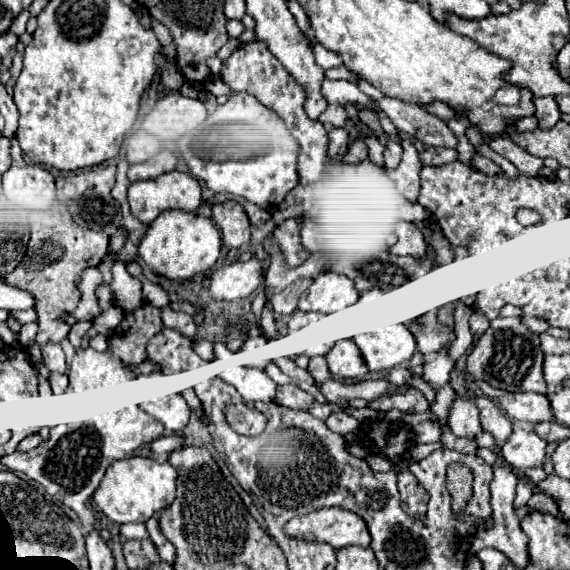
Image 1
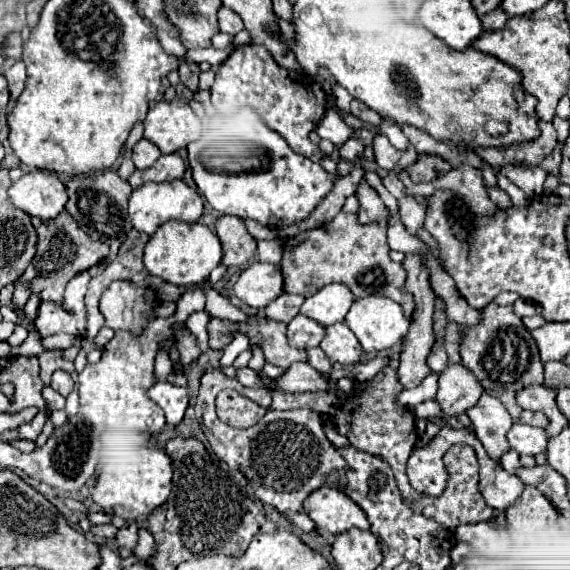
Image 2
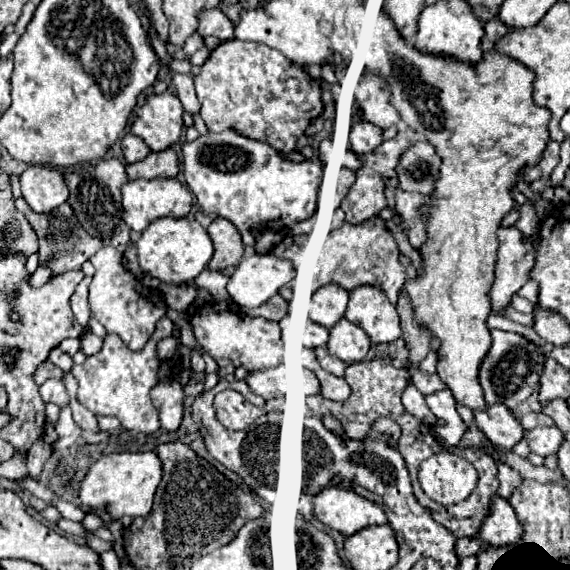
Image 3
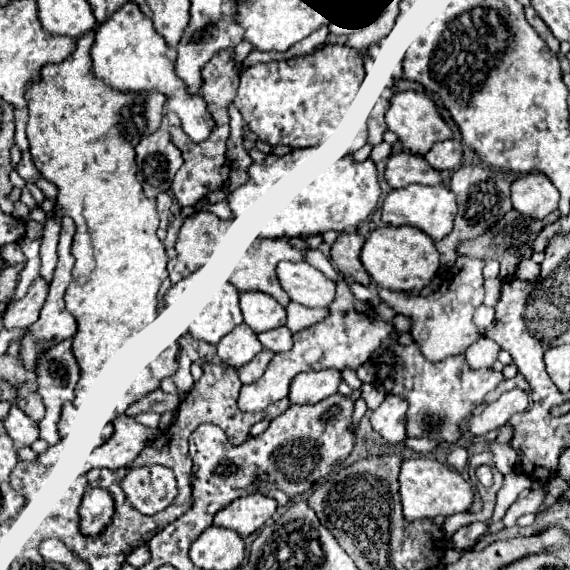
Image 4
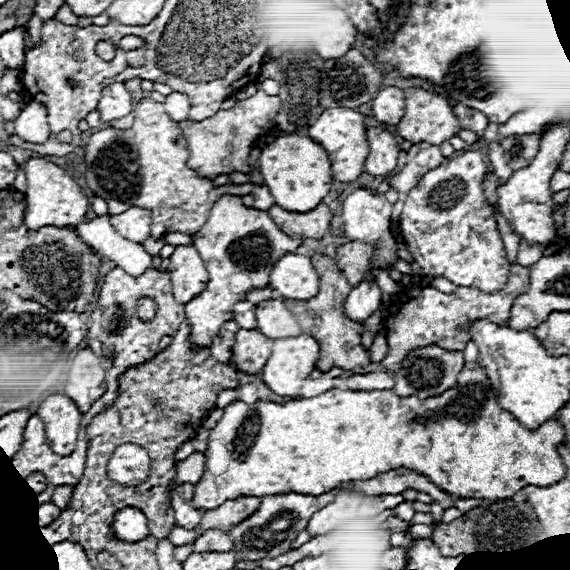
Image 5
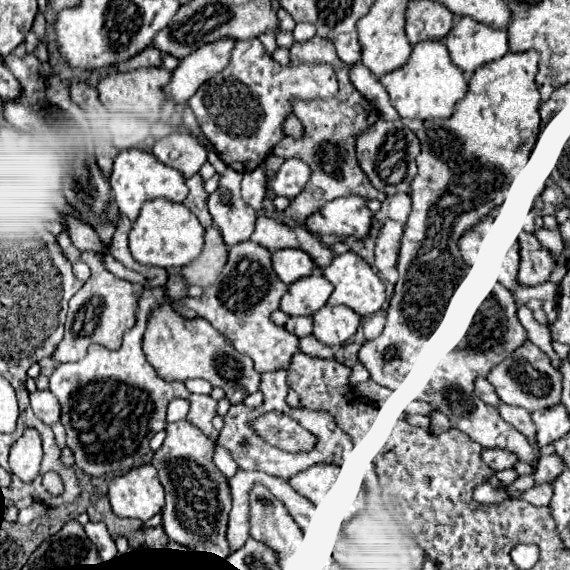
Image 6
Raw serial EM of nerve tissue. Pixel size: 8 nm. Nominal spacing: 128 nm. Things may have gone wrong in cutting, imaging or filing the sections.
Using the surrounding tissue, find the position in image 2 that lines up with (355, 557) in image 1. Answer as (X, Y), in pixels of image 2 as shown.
(352, 544)

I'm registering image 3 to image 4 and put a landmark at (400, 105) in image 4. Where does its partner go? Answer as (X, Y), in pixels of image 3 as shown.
(168, 97)

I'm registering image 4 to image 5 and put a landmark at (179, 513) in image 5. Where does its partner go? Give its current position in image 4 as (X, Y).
(98, 450)

